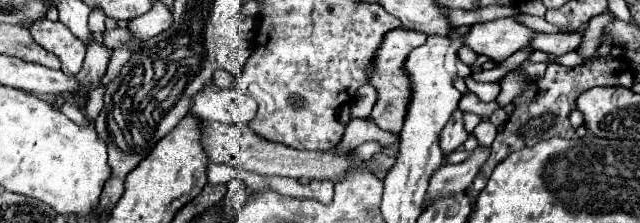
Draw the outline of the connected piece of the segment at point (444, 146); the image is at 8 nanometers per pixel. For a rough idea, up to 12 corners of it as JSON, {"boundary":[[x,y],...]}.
{"boundary":[[455,110],[439,134],[443,156],[449,156],[465,140],[463,112]]}

